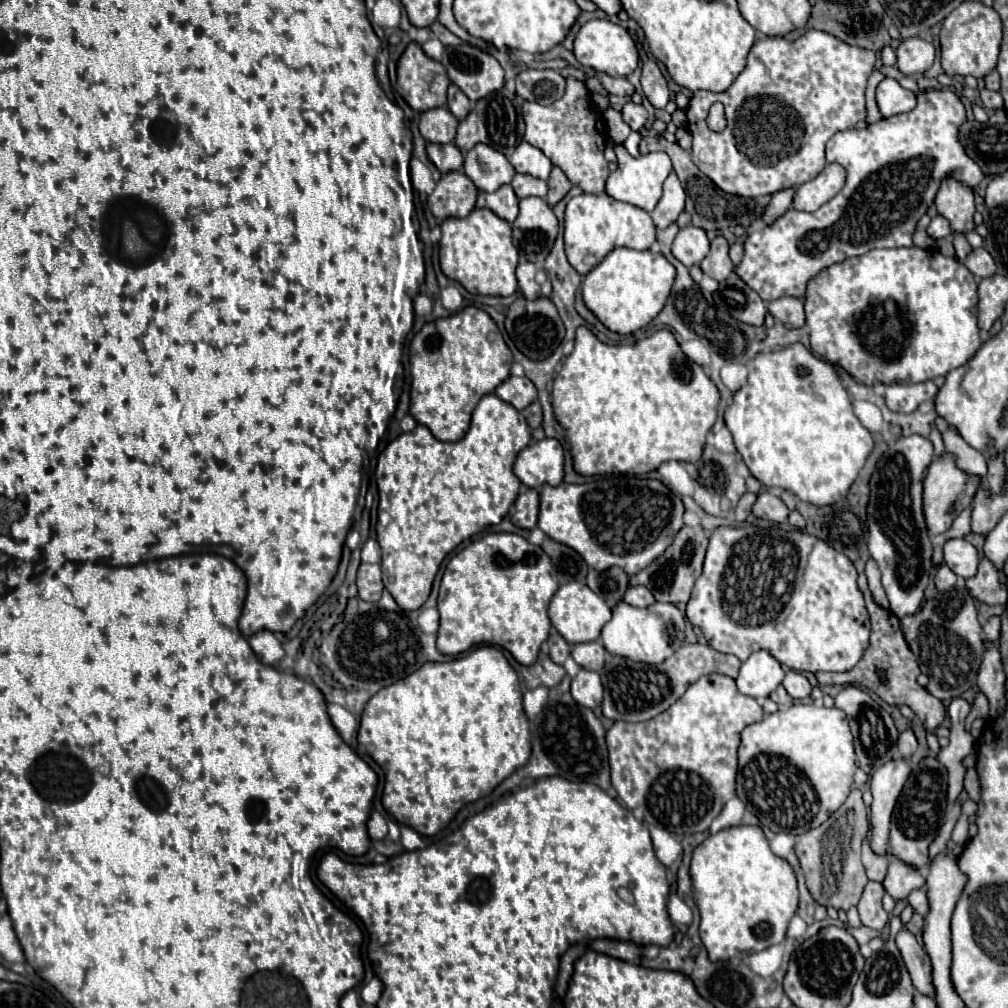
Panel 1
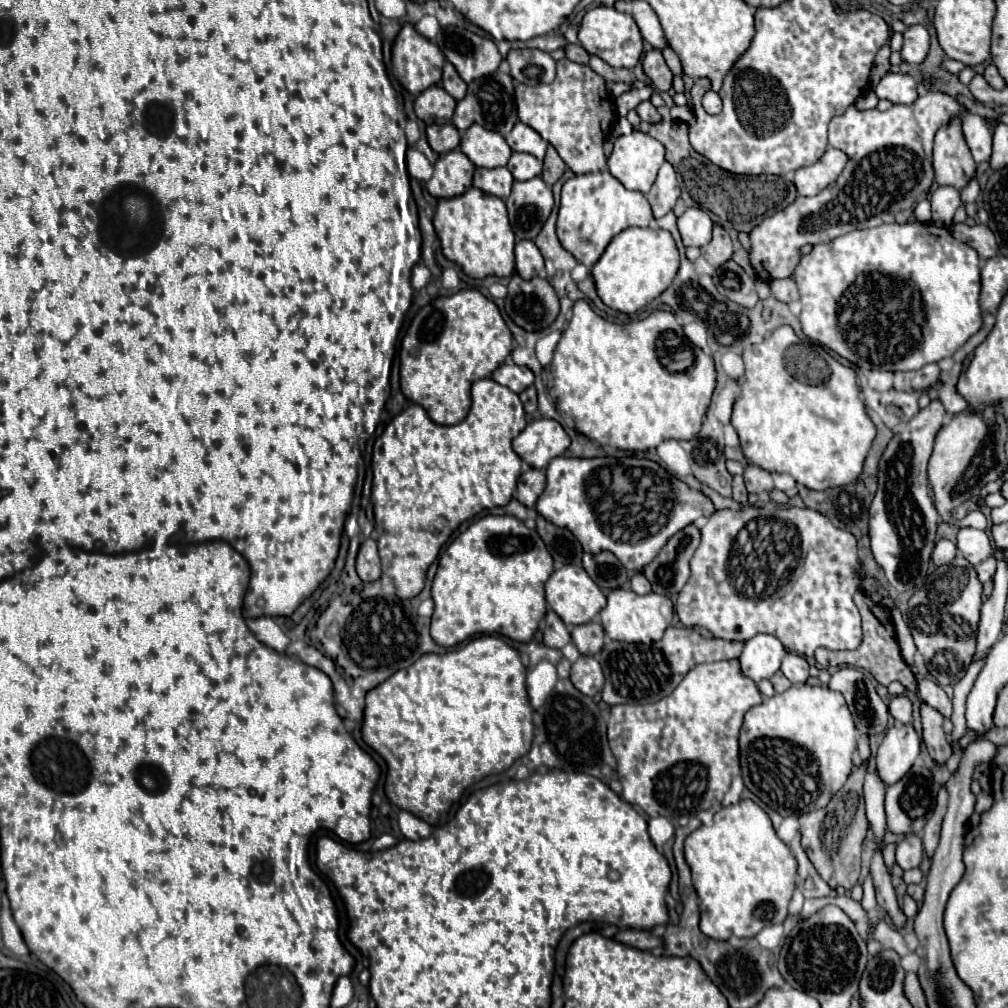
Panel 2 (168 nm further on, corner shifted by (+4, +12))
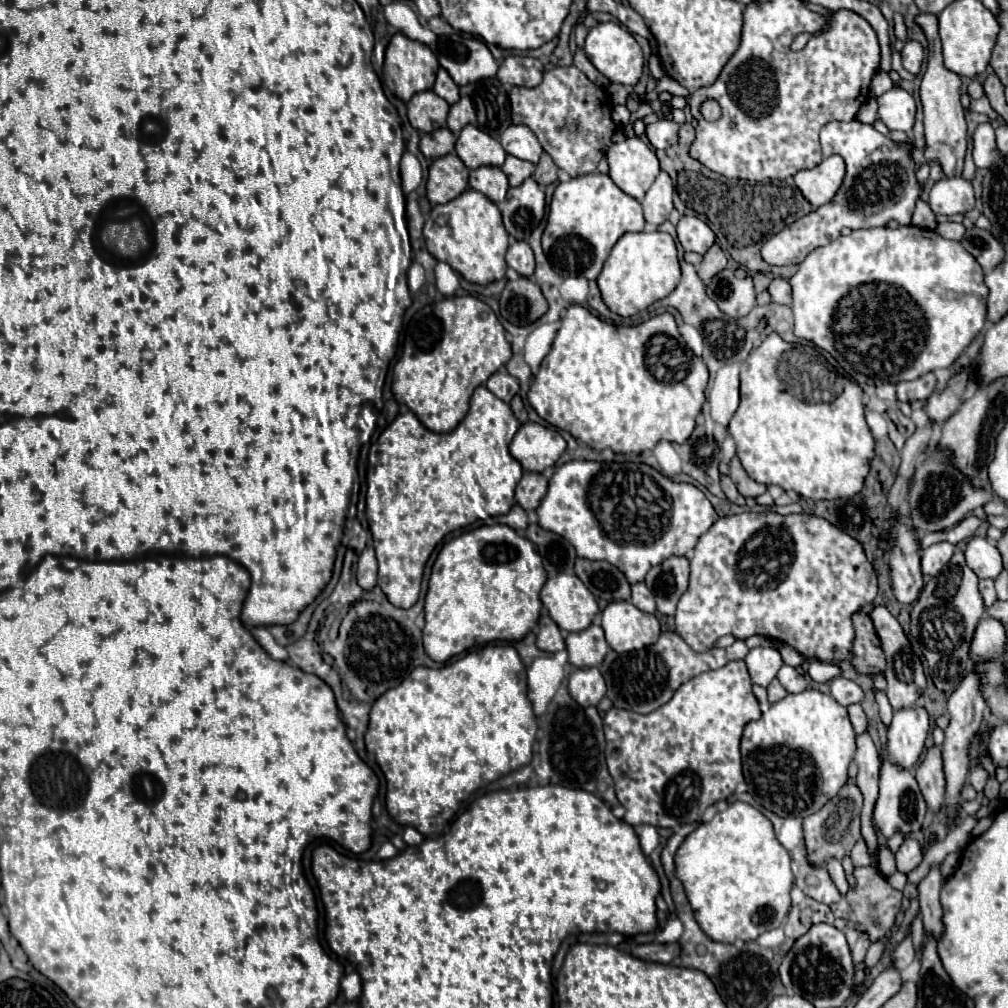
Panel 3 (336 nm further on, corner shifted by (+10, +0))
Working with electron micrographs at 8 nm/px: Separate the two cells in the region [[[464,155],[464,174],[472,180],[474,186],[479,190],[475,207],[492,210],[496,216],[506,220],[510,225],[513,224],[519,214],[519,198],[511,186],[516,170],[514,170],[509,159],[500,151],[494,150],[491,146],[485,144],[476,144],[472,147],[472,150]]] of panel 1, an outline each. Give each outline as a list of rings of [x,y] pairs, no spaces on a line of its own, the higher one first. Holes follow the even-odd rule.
[[[476,144],[464,155],[464,174],[479,191],[491,193],[501,186],[511,185],[516,170],[500,151],[485,144]]]
[[[504,185],[496,192],[479,191],[475,207],[492,210],[496,216],[506,220],[511,225],[519,214],[519,198],[511,185]]]

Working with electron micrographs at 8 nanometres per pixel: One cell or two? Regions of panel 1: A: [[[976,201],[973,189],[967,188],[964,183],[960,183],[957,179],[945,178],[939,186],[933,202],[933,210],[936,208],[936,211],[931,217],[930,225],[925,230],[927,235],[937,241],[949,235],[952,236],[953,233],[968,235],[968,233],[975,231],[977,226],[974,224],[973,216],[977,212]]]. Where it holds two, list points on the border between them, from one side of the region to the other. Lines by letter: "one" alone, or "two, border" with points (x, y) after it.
A: two, border (935, 214), (941, 215), (947, 220), (952, 233)

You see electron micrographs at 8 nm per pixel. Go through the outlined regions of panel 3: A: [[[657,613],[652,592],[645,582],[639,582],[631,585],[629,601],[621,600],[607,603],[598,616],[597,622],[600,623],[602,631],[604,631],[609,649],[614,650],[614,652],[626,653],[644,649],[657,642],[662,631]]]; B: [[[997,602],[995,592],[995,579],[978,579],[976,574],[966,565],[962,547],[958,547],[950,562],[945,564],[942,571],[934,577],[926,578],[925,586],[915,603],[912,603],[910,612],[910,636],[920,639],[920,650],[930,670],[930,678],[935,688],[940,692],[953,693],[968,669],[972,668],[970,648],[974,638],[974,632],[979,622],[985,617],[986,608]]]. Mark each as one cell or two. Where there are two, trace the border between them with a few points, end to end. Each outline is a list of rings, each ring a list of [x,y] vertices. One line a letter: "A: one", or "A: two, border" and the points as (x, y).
A: two, border (629, 601), (639, 609), (656, 614)
B: two, border (979, 579), (978, 591), (986, 607)

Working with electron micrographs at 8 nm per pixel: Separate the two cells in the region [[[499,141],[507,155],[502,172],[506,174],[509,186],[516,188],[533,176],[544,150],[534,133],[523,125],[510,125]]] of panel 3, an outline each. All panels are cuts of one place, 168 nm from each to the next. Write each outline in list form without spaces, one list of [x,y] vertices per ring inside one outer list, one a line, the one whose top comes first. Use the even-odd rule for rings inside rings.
[[[510,125],[502,133],[499,141],[506,151],[506,155],[515,156],[515,158],[526,160],[531,164],[538,165],[538,161],[544,153],[538,138],[527,126]]]
[[[507,155],[501,169],[508,178],[509,186],[516,188],[523,184],[527,178],[533,176],[535,164],[531,164],[526,160],[520,160],[520,158],[515,158],[515,156]]]

